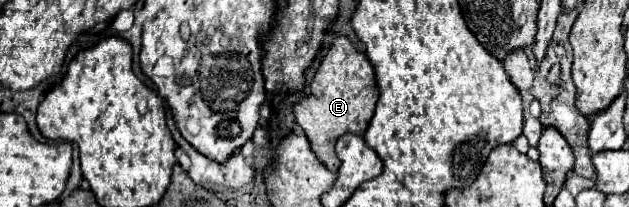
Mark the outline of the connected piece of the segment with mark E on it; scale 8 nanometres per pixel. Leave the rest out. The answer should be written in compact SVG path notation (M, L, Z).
M336 36L332 48L324 56L312 80L312 94L300 98L300 102L294 106L296 122L306 132L312 152L322 160L322 164L328 170L336 172L340 168L340 160L334 152L336 140L346 132L362 136L374 114L376 100L378 100L376 74L366 54L360 54L346 36Z

